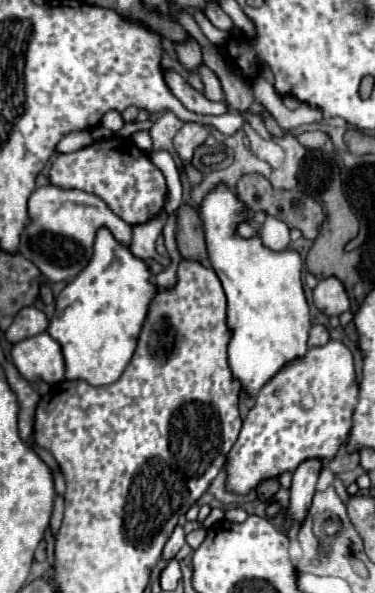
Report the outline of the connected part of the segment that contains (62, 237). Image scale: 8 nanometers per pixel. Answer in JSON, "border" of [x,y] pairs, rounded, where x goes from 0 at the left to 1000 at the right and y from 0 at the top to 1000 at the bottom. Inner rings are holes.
{"border":[[[131,310],[99,317],[77,334],[77,378],[56,395],[51,425],[72,438],[83,438],[125,472],[184,472],[200,469],[243,438],[248,405],[264,381],[285,381],[333,415],[349,411],[349,381],[333,378],[312,361],[301,361],[264,331]]]}

